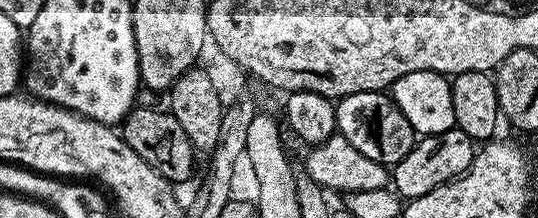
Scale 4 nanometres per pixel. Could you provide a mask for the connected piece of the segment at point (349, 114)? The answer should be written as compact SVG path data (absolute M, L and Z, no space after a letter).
M367 91L347 95L336 103L336 128L350 145L372 161L387 167L402 161L416 144L417 134L387 92Z

